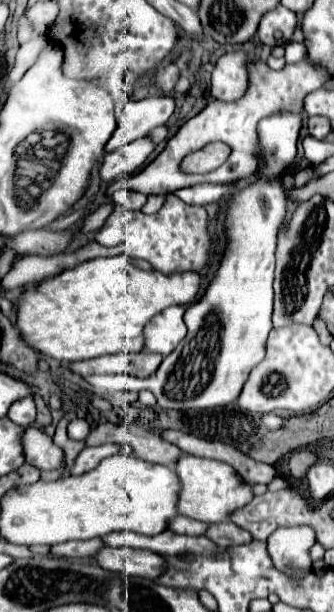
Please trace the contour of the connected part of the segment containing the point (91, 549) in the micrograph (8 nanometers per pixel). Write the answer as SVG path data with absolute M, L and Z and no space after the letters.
M72 540L72 542L62 542L50 548L50 554L60 556L60 558L86 558L96 554L102 548L102 540Z

